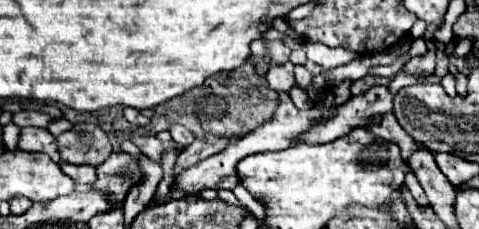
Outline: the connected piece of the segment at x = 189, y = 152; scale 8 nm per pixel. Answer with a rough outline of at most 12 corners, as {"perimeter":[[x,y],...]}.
{"perimeter":[[195,140],[175,162],[173,178],[181,170],[217,154],[227,140],[205,144]]}

